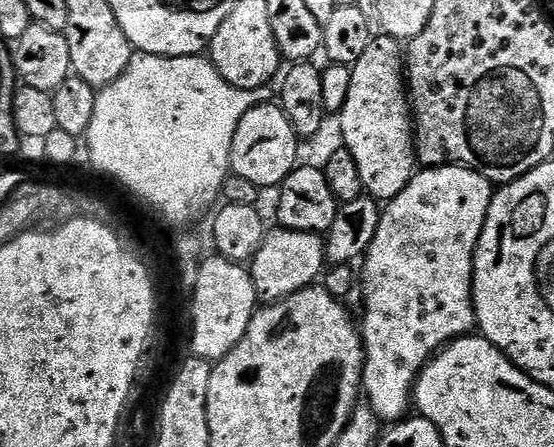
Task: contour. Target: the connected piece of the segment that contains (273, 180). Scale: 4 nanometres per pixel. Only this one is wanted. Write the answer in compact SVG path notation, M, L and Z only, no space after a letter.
M275 102L259 104L241 118L237 134L233 134L231 151L231 172L246 178L261 190L278 189L279 185L291 172L294 172L299 160L301 137L294 132L289 118Z

